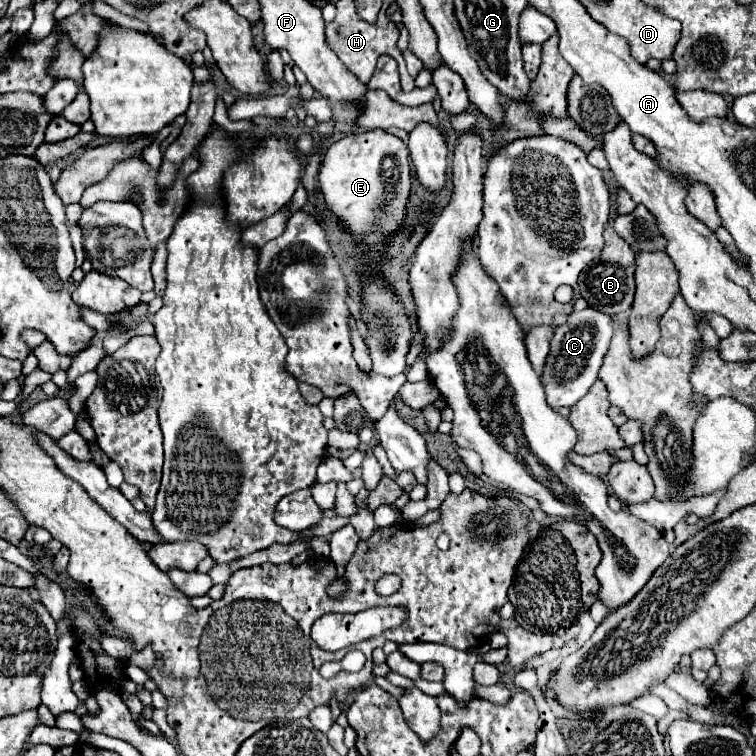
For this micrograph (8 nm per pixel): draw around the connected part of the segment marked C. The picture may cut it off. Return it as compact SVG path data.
M586 308L570 314L566 324L554 330L550 356L546 358L546 368L542 376L546 400L552 408L558 410L562 406L574 406L590 390L590 386L598 380L598 372L610 348L612 334L614 334L614 316L604 314L596 308Z

